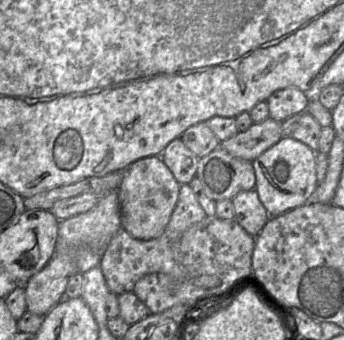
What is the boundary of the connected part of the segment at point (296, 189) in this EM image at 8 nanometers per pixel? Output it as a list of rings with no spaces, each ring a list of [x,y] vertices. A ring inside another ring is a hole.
[[[283,137],[252,161],[255,190],[271,217],[277,217],[304,205],[317,188],[316,152],[294,138]]]

